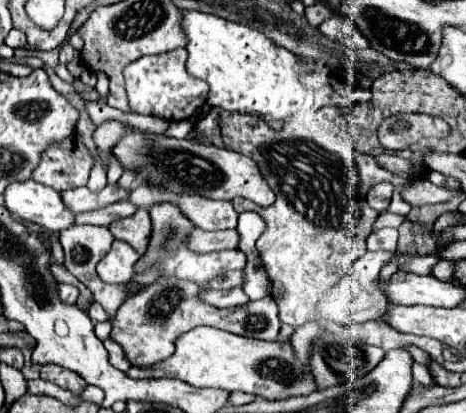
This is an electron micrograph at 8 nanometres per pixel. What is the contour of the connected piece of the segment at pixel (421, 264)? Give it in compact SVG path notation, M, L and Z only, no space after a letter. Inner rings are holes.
M433 252L433 254L429 254L429 256L415 256L413 260L401 264L401 268L403 268L405 272L413 272L413 274L429 274L431 268L433 268L433 264L435 264L437 260L439 260L439 258L437 258L437 252Z

